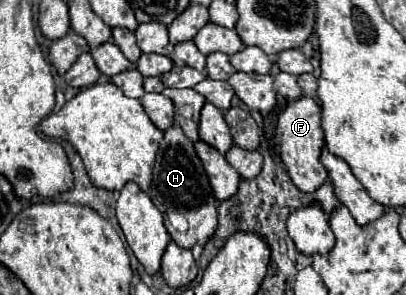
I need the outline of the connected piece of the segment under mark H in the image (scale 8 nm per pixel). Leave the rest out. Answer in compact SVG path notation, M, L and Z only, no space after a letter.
M171 125L165 131L165 137L159 145L155 167L153 167L153 183L149 191L155 207L166 213L165 226L171 239L183 249L191 249L195 243L205 245L209 237L217 229L217 209L215 197L209 187L203 165L195 153L193 141L189 141L179 125Z

